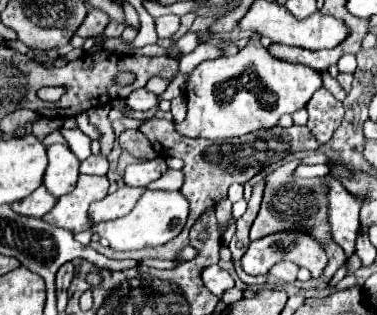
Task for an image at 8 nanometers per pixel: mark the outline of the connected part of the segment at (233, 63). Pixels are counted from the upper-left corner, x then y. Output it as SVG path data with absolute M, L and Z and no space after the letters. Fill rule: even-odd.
M260 33L248 39L248 45L236 55L202 61L188 77L186 101L188 115L178 133L184 137L224 139L240 137L256 129L274 127L284 113L294 113L310 101L312 93L322 87L320 73L300 65L286 63L268 53L260 43Z

